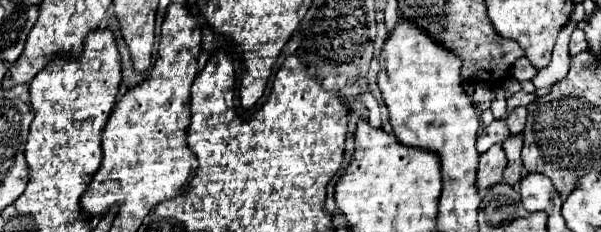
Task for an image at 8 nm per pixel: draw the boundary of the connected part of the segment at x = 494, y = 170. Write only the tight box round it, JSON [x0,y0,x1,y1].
[476,144,506,192]

